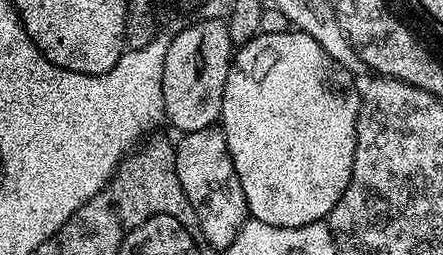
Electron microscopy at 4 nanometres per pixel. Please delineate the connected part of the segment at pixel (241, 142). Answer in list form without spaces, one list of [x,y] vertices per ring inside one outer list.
[[[290,28],[287,32],[260,33],[234,53],[223,92],[223,108],[219,125],[221,131],[225,133],[227,148],[231,152],[231,160],[235,164],[235,172],[239,172],[239,184],[243,184],[243,196],[247,196],[247,208],[252,221],[271,224],[275,228],[299,228],[312,222],[328,219],[335,204],[339,204],[339,200],[351,180],[351,168],[355,160],[355,144],[357,143],[357,113],[360,103],[361,95],[357,92],[354,75],[349,74],[311,36],[305,35],[301,30]]]

